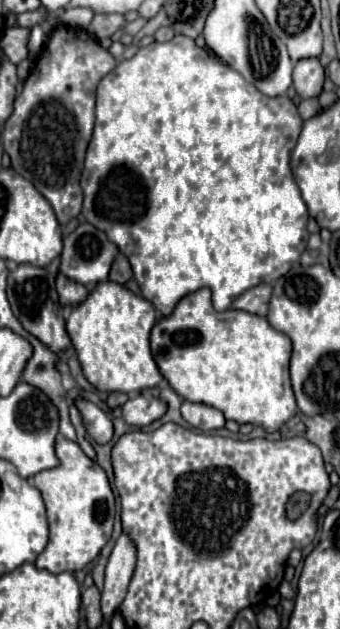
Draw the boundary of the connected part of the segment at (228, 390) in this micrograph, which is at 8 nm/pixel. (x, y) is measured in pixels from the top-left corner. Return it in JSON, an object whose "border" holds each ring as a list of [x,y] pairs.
{"border":[[[199,289],[183,297],[171,317],[161,317],[151,331],[151,351],[155,363],[169,385],[187,401],[203,403],[219,409],[225,419],[233,419],[239,425],[251,423],[263,427],[267,433],[277,431],[297,411],[295,395],[289,379],[291,339],[281,331],[275,331],[265,317],[251,315],[247,311],[215,311],[211,307],[211,291]]]}

